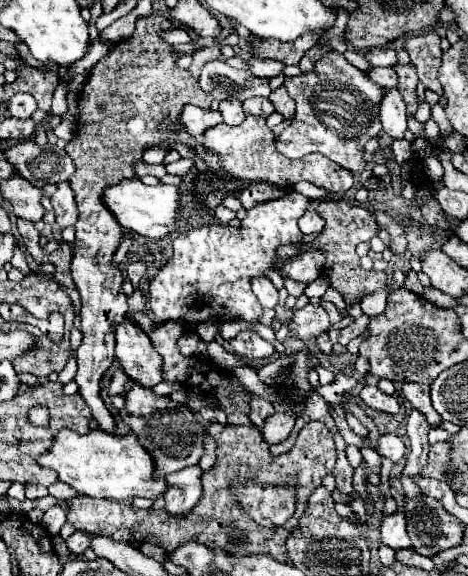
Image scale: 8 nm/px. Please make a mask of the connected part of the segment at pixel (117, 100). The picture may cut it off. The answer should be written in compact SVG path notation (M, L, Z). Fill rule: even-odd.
M140 17L132 37L114 43L110 53L92 67L88 83L78 95L80 117L76 123L76 137L66 145L66 153L76 165L76 173L70 177L70 187L74 189L80 211L74 227L76 241L70 267L74 285L82 297L80 331L84 339L76 349L78 373L74 381L78 383L80 395L88 403L100 429L108 433L116 433L116 419L100 397L100 381L104 371L108 371L108 367L114 363L114 329L126 317L128 305L126 295L122 293L122 271L114 265L114 253L122 239L122 227L116 223L114 213L104 205L104 189L120 183L122 179L136 177L134 163L142 161L144 149L156 145L174 149L176 143L184 143L192 147L192 151L204 163L208 163L214 173L224 173L224 169L220 169L220 157L216 157L216 153L208 153L202 143L188 137L188 133L180 129L180 113L184 105L194 103L209 109L212 97L200 89L198 79L192 77L188 69L178 67L176 61L180 59L180 53L176 53L174 47L162 39L162 33L170 29L176 29L176 23L168 17Z

